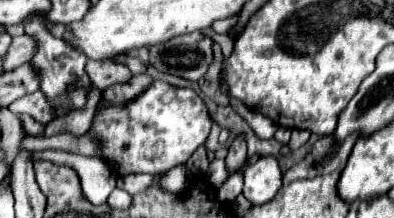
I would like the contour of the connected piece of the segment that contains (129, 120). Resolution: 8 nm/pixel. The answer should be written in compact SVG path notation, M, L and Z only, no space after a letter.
M155 80L141 98L129 106L101 106L93 118L89 134L101 140L103 158L121 174L157 174L185 164L207 140L211 118L205 102L191 88L175 88Z

